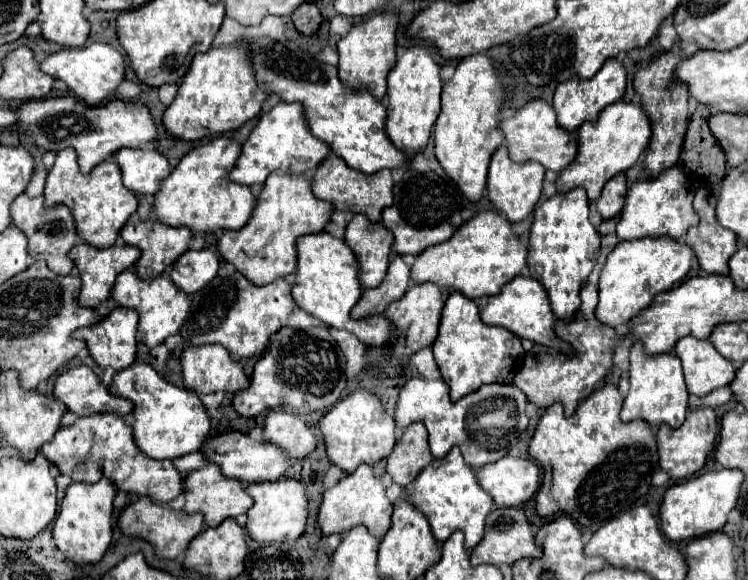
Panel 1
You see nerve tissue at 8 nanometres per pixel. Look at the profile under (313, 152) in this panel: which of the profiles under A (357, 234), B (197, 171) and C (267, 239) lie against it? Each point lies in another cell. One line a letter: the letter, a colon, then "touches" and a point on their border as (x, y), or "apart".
A: apart
B: touches (231, 170)
C: touches (284, 173)

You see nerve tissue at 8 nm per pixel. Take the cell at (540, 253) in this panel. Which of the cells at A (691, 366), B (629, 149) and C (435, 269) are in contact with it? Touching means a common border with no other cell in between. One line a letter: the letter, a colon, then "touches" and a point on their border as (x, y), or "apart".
A: apart
B: touches (577, 187)
C: touches (526, 256)

